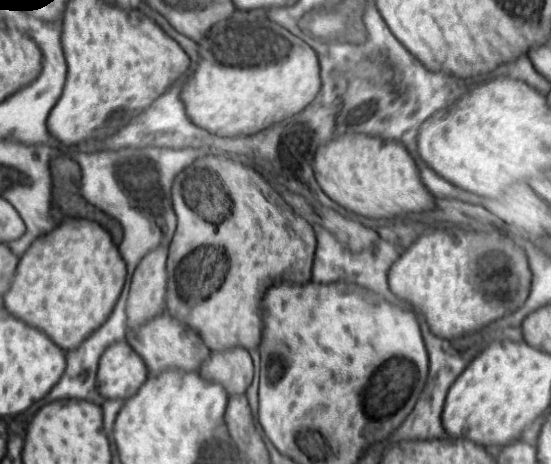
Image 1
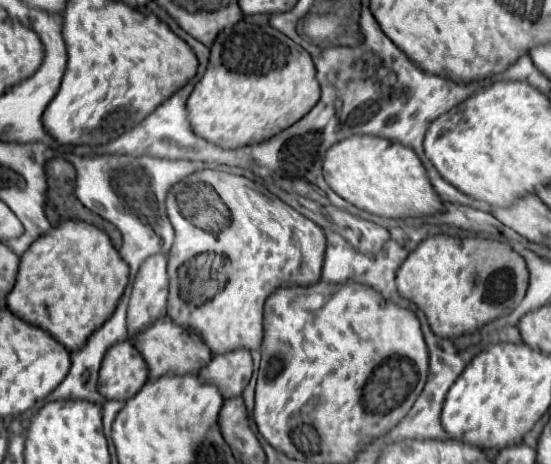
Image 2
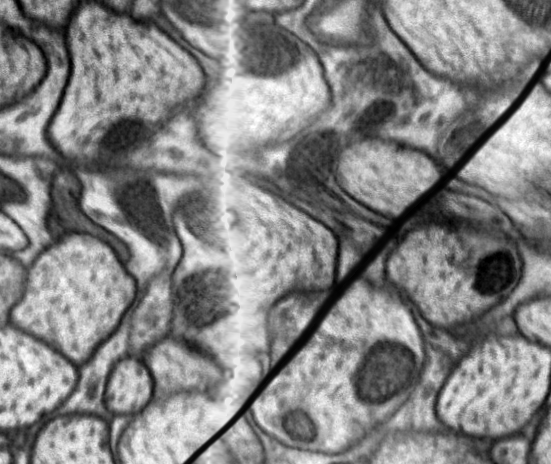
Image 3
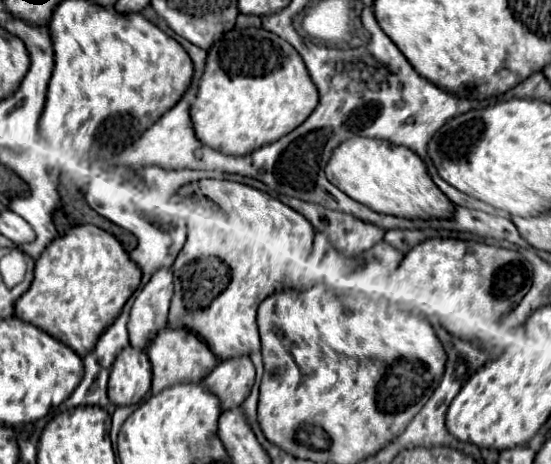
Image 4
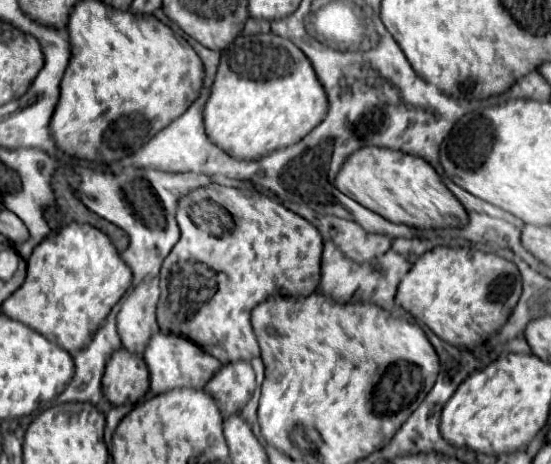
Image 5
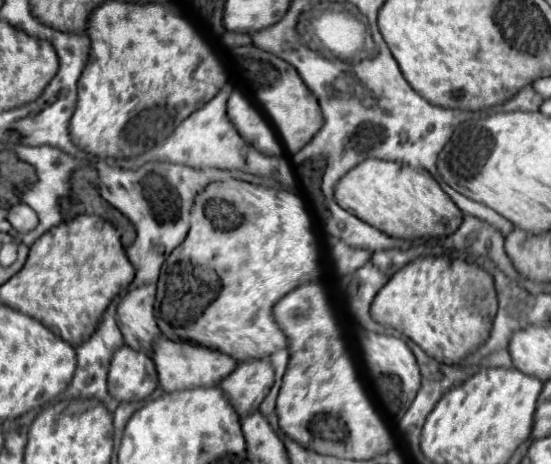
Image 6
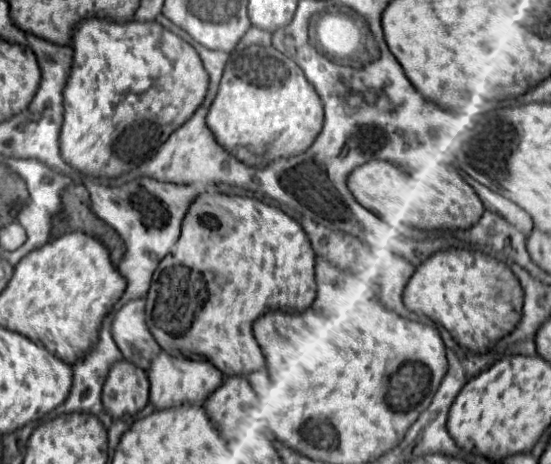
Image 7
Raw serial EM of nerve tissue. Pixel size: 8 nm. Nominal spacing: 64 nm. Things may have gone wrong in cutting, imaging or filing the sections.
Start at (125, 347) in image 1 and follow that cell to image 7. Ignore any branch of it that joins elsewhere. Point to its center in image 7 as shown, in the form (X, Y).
(126, 392)

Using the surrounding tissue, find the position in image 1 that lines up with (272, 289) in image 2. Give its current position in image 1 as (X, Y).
(265, 289)

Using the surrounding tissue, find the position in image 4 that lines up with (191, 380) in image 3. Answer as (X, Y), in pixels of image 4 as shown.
(186, 367)

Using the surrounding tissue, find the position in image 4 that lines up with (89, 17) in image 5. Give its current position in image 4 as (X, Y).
(74, 19)

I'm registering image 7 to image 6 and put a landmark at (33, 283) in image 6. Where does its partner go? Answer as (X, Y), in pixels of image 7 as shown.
(20, 301)

